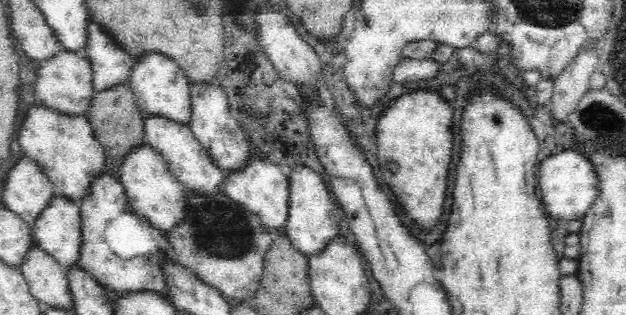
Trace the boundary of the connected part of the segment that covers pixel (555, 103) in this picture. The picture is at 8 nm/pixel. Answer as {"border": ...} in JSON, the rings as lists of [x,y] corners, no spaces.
{"border":[[[599,48],[583,50],[577,59],[566,65],[566,69],[553,81],[550,113],[558,123],[562,125],[568,123],[568,115],[578,107],[582,97],[589,91],[589,77],[595,71],[598,56]]]}

